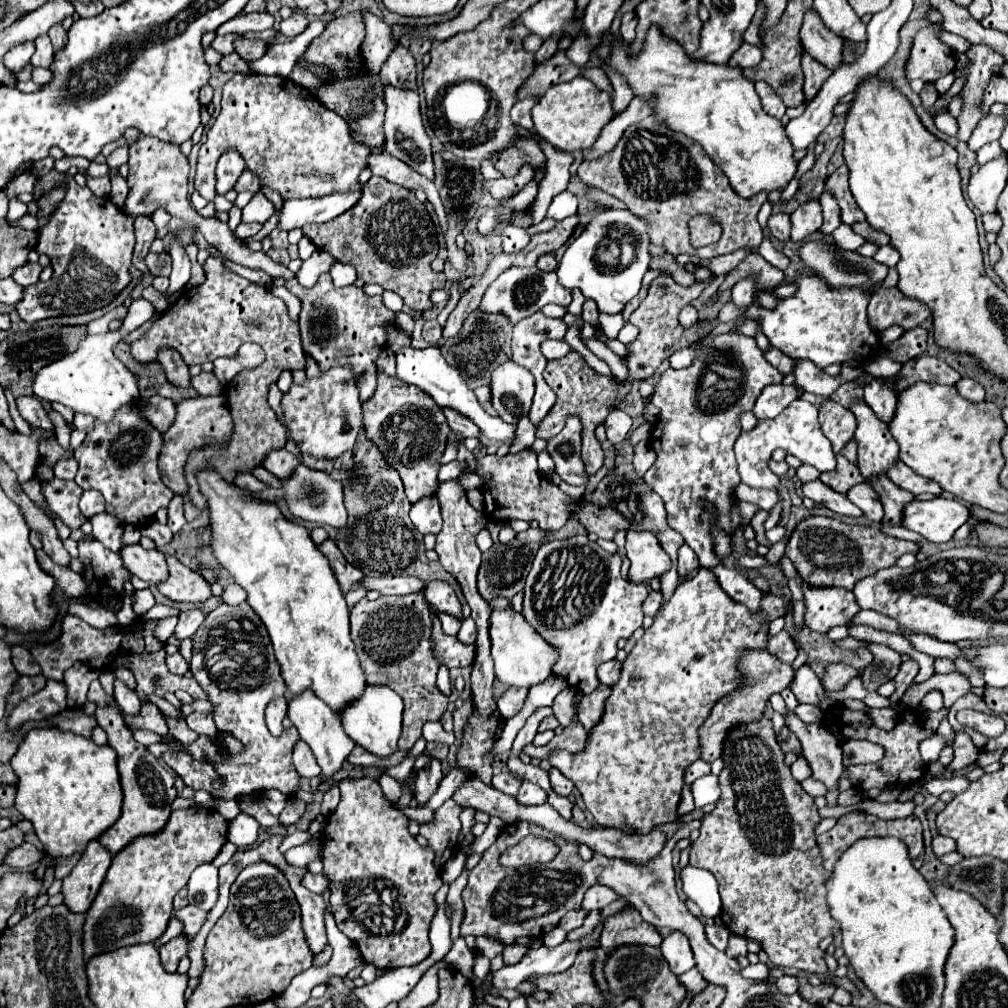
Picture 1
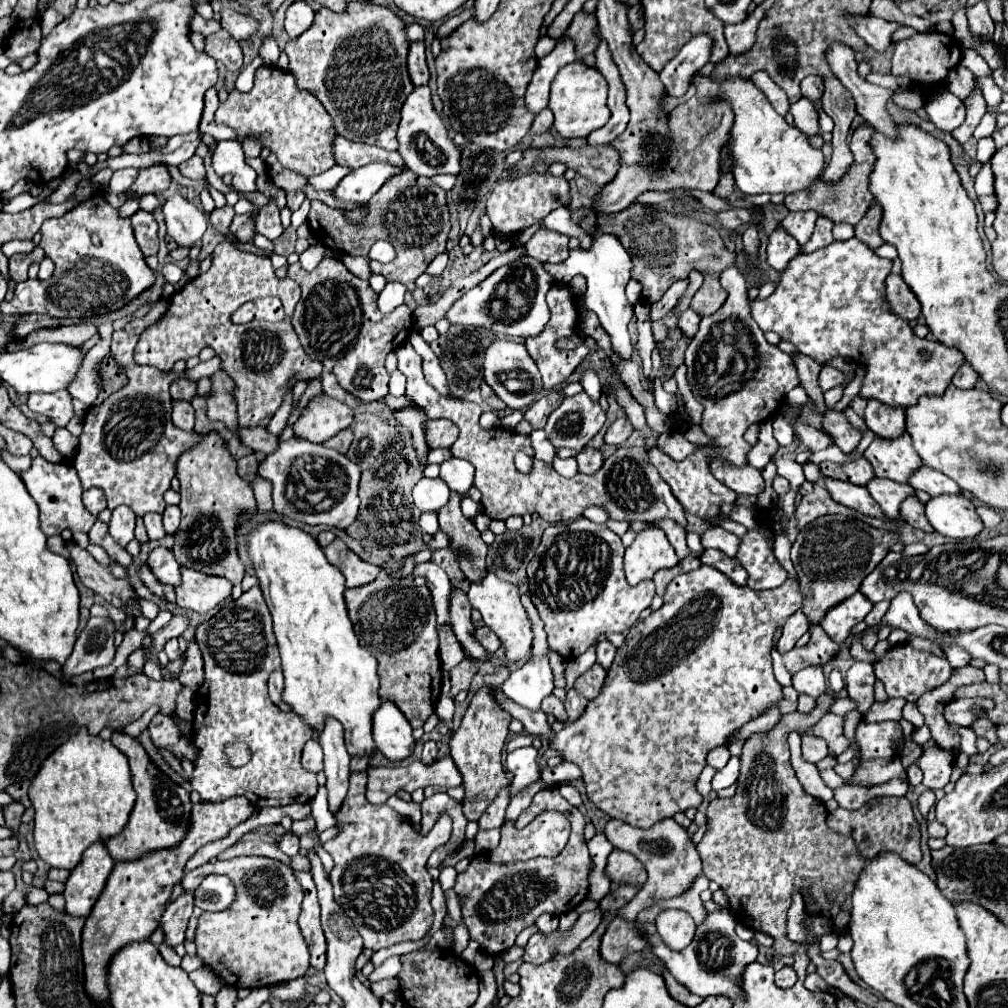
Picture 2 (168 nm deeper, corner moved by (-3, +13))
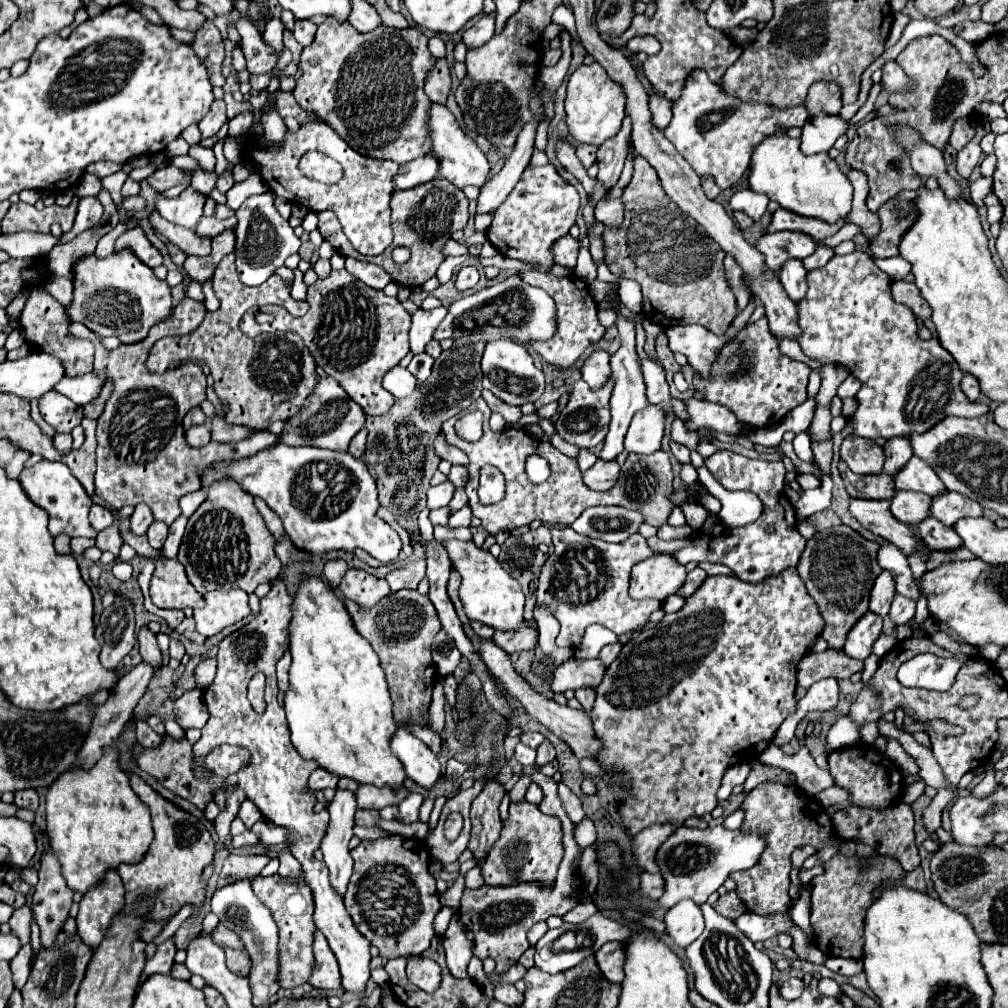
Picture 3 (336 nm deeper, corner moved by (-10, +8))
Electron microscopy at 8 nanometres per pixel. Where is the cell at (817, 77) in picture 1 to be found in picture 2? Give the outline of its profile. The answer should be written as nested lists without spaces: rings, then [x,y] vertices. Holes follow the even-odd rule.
[[[817,75],[805,77],[805,79],[801,81],[801,93],[803,93],[803,97],[807,97],[807,99],[811,99],[811,101],[819,99],[819,97],[823,95],[823,79],[817,77]]]

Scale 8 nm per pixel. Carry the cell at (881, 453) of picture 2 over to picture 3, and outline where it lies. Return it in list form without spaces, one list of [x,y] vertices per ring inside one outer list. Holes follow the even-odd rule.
[[[912,456],[912,460],[894,476],[896,488],[898,490],[914,490],[914,492],[924,492],[932,498],[942,496],[946,486],[938,478],[938,474],[918,456]]]

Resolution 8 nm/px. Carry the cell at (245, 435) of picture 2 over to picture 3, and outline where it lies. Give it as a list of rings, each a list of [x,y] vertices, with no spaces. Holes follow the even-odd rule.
[[[212,416],[210,434],[212,434],[214,442],[238,442],[238,440],[244,440],[246,436],[250,436],[252,430],[246,426],[228,424],[222,416]]]

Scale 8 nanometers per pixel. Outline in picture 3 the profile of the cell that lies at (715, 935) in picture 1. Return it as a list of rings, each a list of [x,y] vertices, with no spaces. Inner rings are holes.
[[[652,824],[634,836],[634,854],[638,858],[638,866],[648,872],[658,872],[656,852],[664,840],[672,836],[676,830],[674,824]]]

